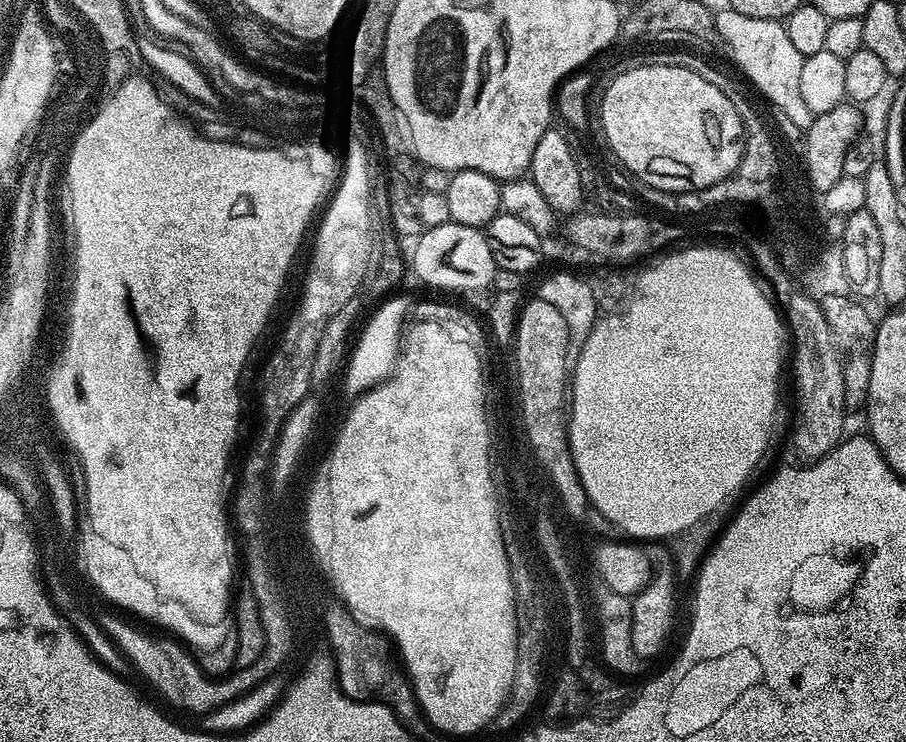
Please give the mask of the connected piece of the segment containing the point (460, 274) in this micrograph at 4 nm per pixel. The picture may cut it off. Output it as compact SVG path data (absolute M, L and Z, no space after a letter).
M454 221L425 229L417 237L410 266L426 284L446 290L482 290L488 287L498 274L493 250L485 233L479 229Z

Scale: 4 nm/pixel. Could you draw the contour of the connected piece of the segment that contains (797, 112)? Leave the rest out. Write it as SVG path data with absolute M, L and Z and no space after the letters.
M731 10L715 13L716 26L720 31L732 60L740 67L739 75L751 87L756 87L794 127L806 130L813 122L814 113L802 99L802 66L804 58L790 42L783 23L766 18L746 18Z

